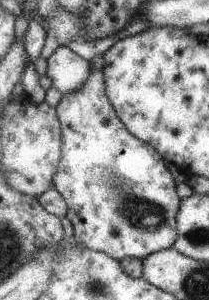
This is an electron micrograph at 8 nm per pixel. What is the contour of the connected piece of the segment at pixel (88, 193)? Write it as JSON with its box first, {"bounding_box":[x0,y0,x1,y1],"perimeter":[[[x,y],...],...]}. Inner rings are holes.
{"bounding_box":[54,54,182,261],"perimeter":[[[98,54],[94,59],[90,60],[90,63],[94,65],[94,73],[90,75],[90,79],[86,81],[86,85],[74,93],[66,93],[61,97],[61,100],[56,105],[58,110],[58,115],[62,125],[62,161],[58,165],[58,171],[54,176],[54,186],[55,188],[62,193],[64,199],[66,199],[68,204],[68,217],[70,221],[74,224],[75,235],[74,237],[78,242],[84,244],[86,247],[104,252],[106,255],[110,255],[118,261],[122,261],[126,258],[138,258],[146,259],[149,255],[153,253],[172,248],[174,243],[178,239],[178,211],[182,207],[182,197],[178,195],[177,187],[179,186],[174,179],[174,175],[168,171],[166,163],[164,163],[164,156],[155,148],[142,141],[138,136],[135,136],[129,128],[126,127],[126,124],[120,119],[120,116],[117,114],[116,108],[113,105],[113,100],[110,99],[107,92],[106,85],[106,75],[104,75],[104,54]]]}

